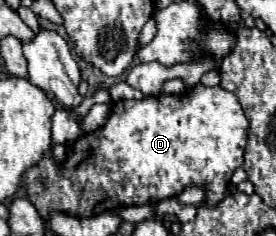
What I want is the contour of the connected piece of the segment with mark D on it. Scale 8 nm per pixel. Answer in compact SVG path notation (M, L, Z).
M196 84L182 94L158 94L142 100L122 100L110 110L108 122L82 138L78 138L62 166L54 164L52 154L46 154L40 164L24 174L28 200L38 208L40 216L48 220L52 210L66 212L70 216L90 216L100 210L112 210L122 206L142 206L164 198L174 198L188 186L200 186L204 190L204 202L200 206L216 206L224 198L230 176L244 164L244 150L248 144L248 120L236 98L236 94L222 86Z

